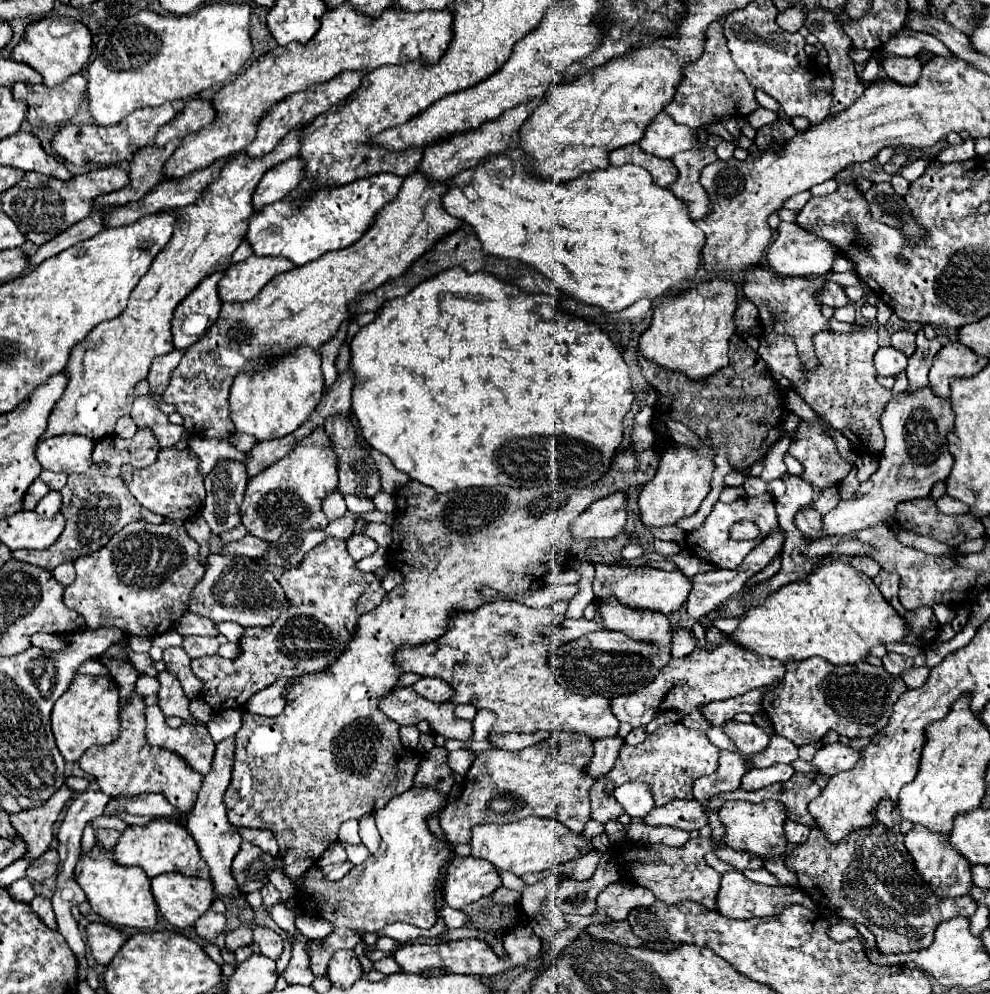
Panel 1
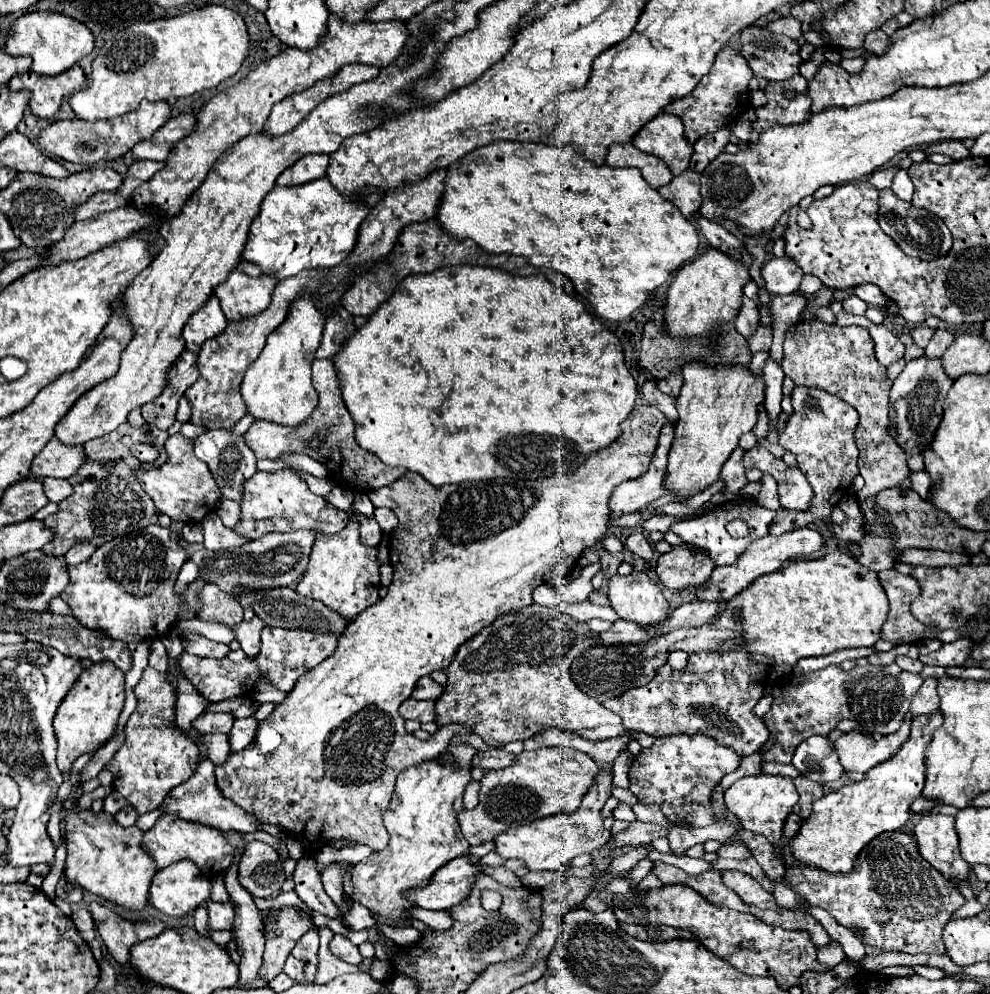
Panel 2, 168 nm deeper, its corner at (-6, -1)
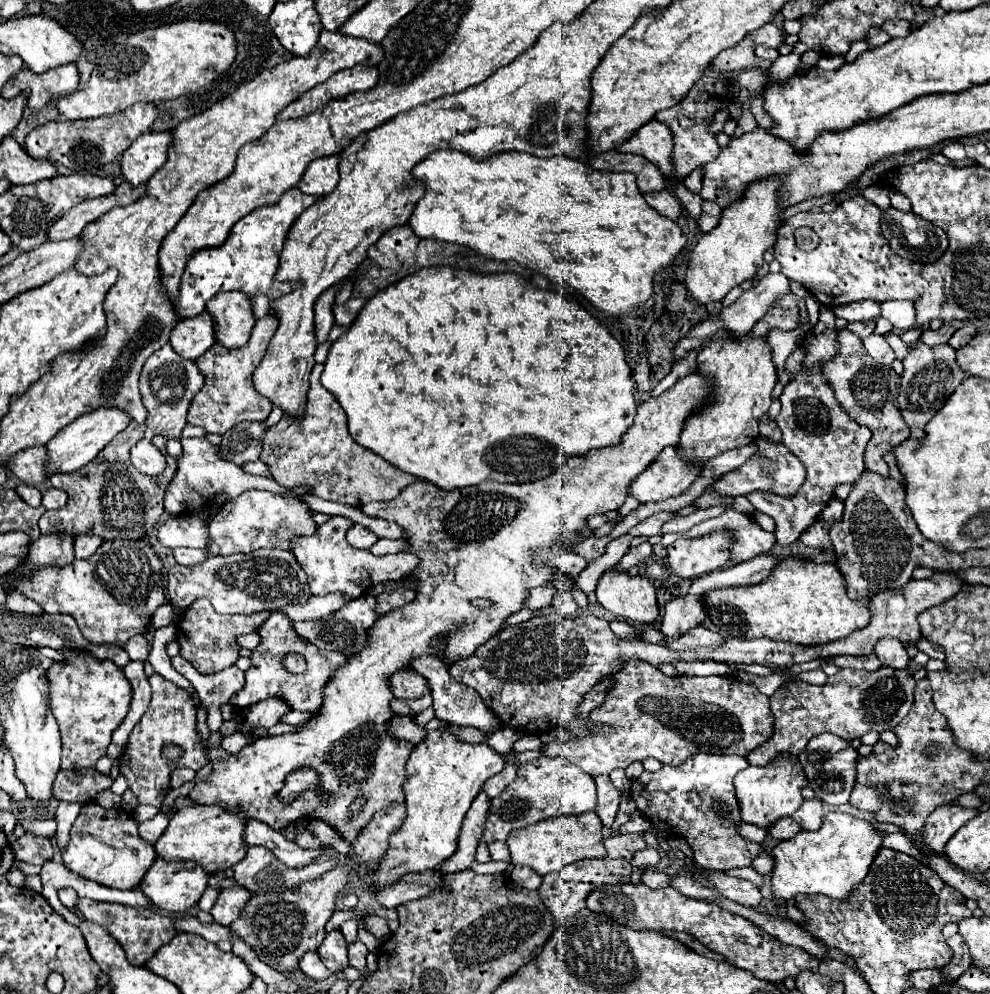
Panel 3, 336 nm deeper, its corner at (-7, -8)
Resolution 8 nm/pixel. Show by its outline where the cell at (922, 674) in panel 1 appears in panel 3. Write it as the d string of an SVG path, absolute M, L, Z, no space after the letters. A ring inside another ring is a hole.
M884 638L876 644L874 654L880 658L880 662L888 668L910 672L910 656L906 652L906 646L900 640Z

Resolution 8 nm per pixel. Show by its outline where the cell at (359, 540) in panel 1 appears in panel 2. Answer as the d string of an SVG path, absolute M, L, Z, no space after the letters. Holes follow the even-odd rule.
M361 517L359 519L359 531L361 531L361 541L365 545L379 545L381 541L381 527L373 517Z

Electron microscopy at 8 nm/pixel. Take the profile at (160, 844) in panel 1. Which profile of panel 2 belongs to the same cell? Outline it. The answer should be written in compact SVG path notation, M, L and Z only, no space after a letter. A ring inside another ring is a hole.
M171 813L161 815L159 821L143 835L143 845L149 851L149 855L155 859L159 869L167 867L175 861L189 859L195 865L199 865L201 873L205 873L209 879L221 871L225 871L231 865L231 859L235 855L233 845L229 845L229 841L223 837L223 833L219 829L203 825L203 823L185 821L185 819L179 819L177 815L171 815Z

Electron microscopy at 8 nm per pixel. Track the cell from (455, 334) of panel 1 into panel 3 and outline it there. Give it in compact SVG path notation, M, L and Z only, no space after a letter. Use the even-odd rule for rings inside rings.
M432 267L423 268L420 272L406 276L404 280L392 284L390 288L386 288L384 292L376 294L372 300L368 300L368 304L362 308L362 312L358 314L356 322L350 326L350 330L346 334L342 334L330 348L326 364L324 364L324 372L322 372L322 384L324 388L328 388L336 400L340 402L340 406L344 408L346 416L348 416L348 430L352 434L352 438L362 444L364 448L372 450L374 454L378 454L380 458L384 458L386 462L390 462L392 466L400 468L406 474L418 476L430 484L434 484L440 490L454 490L454 488L464 488L464 486L476 486L484 480L494 480L494 482L532 482L532 480L542 480L544 476L550 476L552 472L556 472L556 468L560 468L560 464L566 464L566 460L570 460L572 456L580 456L592 448L606 448L612 444L618 444L622 440L624 430L632 424L634 416L636 416L636 400L634 400L634 382L632 382L632 372L630 366L626 364L626 354L624 348L618 344L618 340L614 340L614 336L600 324L600 322L592 318L584 308L580 308L576 301L570 299L568 295L562 294L557 290L540 290L534 284L526 282L524 278L512 274L512 272L504 272L504 274L476 274L476 272L466 272L462 278L459 275L464 274L464 270L454 270L448 267Z

